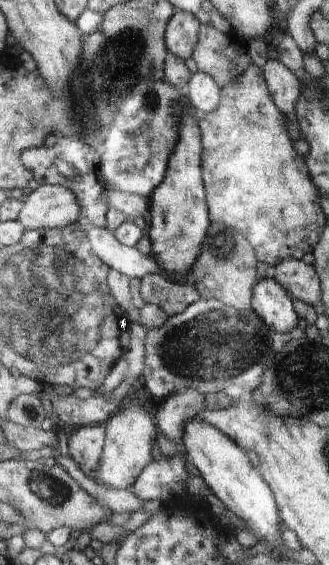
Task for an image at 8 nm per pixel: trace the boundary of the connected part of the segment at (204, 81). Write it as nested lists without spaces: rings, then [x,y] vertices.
[[[200,71],[191,74],[186,86],[186,98],[193,109],[214,112],[219,105],[220,89],[214,79]]]

